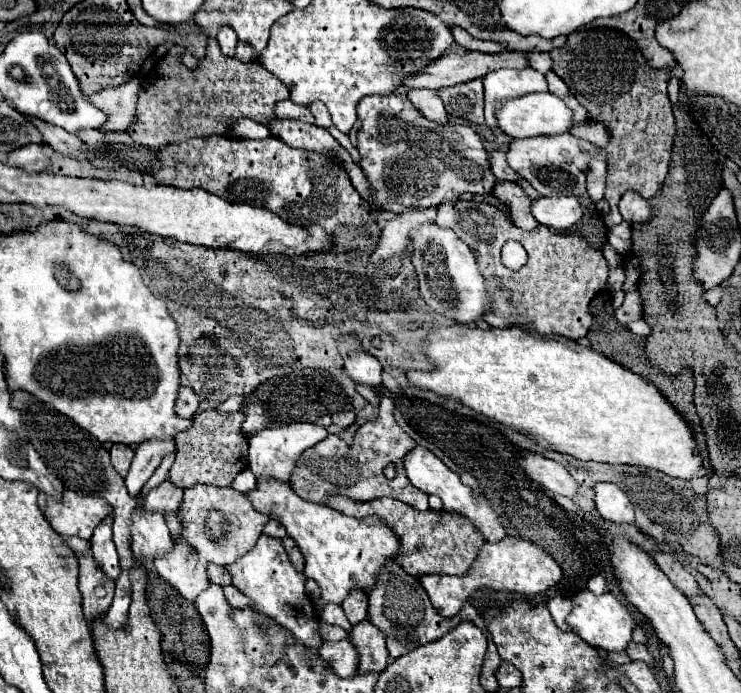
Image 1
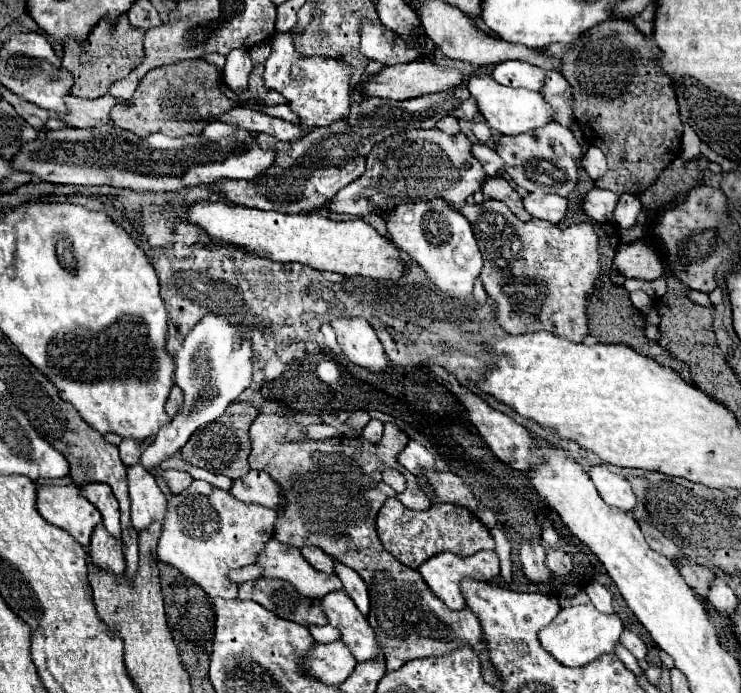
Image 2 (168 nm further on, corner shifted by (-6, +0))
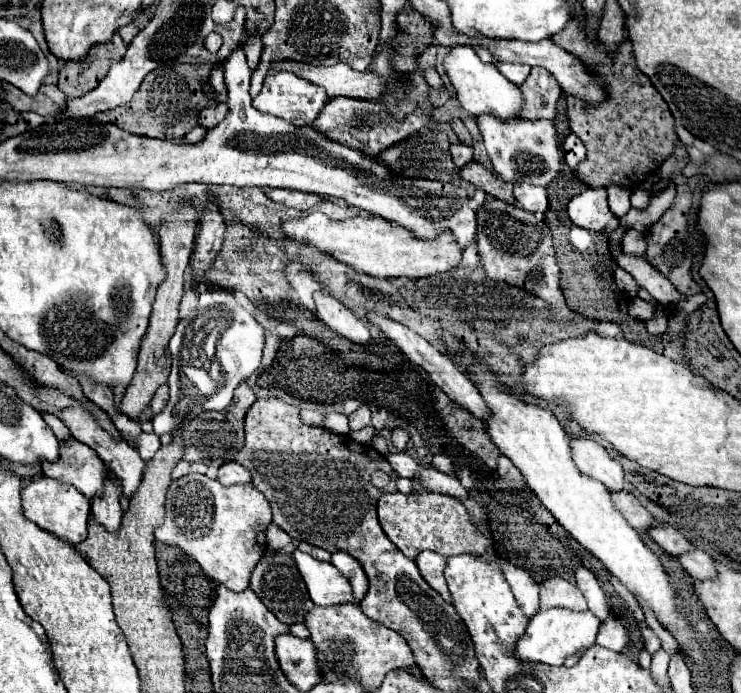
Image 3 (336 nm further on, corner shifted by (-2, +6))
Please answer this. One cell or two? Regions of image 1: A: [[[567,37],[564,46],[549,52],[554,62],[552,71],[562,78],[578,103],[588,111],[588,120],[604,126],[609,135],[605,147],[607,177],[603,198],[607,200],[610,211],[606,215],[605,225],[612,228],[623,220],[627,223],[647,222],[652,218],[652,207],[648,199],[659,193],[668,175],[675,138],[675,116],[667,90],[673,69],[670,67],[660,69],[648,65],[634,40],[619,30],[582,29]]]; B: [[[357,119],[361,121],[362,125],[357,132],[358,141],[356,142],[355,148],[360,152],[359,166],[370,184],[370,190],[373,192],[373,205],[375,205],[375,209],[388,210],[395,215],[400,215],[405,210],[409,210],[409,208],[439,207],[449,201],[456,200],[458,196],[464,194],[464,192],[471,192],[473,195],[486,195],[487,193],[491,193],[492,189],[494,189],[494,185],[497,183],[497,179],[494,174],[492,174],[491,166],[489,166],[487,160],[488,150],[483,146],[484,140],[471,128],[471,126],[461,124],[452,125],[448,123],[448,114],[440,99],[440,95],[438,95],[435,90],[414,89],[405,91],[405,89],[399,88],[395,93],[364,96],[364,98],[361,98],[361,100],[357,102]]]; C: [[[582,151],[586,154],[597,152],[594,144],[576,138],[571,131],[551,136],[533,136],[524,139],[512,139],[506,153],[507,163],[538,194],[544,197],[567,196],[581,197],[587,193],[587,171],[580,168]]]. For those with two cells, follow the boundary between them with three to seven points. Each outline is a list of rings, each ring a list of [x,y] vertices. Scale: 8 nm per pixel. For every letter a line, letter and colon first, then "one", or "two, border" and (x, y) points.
A: two, border (647, 199), (636, 191), (628, 190), (619, 199), (617, 205), (620, 216), (623, 219)
B: two, border (407, 91), (406, 94), (409, 101), (426, 118), (435, 123), (447, 123)
C: one

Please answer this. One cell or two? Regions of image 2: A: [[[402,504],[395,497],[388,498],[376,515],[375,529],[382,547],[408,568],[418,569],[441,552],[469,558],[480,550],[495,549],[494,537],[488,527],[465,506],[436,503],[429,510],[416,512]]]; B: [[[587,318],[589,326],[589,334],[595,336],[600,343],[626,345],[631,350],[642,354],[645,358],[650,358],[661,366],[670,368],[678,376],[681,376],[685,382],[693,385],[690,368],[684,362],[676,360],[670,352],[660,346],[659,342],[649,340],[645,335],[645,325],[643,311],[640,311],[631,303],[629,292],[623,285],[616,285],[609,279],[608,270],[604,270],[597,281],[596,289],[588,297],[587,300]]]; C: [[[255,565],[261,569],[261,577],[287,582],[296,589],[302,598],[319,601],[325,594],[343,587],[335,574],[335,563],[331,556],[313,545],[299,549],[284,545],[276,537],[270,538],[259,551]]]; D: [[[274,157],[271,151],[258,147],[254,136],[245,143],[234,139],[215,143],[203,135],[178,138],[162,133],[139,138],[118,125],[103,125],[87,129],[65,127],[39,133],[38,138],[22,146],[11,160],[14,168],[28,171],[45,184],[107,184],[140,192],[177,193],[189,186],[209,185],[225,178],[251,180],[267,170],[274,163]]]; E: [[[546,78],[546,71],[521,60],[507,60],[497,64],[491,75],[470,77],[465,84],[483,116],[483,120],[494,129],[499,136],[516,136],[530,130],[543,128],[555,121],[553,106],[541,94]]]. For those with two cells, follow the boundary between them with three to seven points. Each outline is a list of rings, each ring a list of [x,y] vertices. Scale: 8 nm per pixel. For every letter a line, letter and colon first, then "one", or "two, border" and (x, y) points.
A: one
B: one
C: two, border (301, 549), (301, 555), (313, 567), (326, 573), (334, 573)
D: one
E: two, border (491, 74), (496, 81), (504, 85), (523, 87), (540, 92)

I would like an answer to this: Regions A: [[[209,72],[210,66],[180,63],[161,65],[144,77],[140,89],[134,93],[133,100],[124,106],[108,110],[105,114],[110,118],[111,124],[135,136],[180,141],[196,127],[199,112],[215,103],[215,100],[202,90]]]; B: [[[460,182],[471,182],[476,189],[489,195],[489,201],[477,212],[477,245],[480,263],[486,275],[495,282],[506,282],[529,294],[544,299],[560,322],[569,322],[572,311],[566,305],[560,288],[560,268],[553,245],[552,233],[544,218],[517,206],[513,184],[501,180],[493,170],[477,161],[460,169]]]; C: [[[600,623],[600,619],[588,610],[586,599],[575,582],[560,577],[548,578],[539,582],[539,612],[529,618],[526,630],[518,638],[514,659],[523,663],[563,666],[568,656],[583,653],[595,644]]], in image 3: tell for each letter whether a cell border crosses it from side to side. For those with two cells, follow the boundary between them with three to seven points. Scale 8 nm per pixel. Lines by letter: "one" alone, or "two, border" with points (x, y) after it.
A: one
B: two, border (489, 197), (495, 197), (508, 203), (516, 204)
C: two, border (587, 610), (573, 611), (563, 607), (550, 607), (539, 611)

